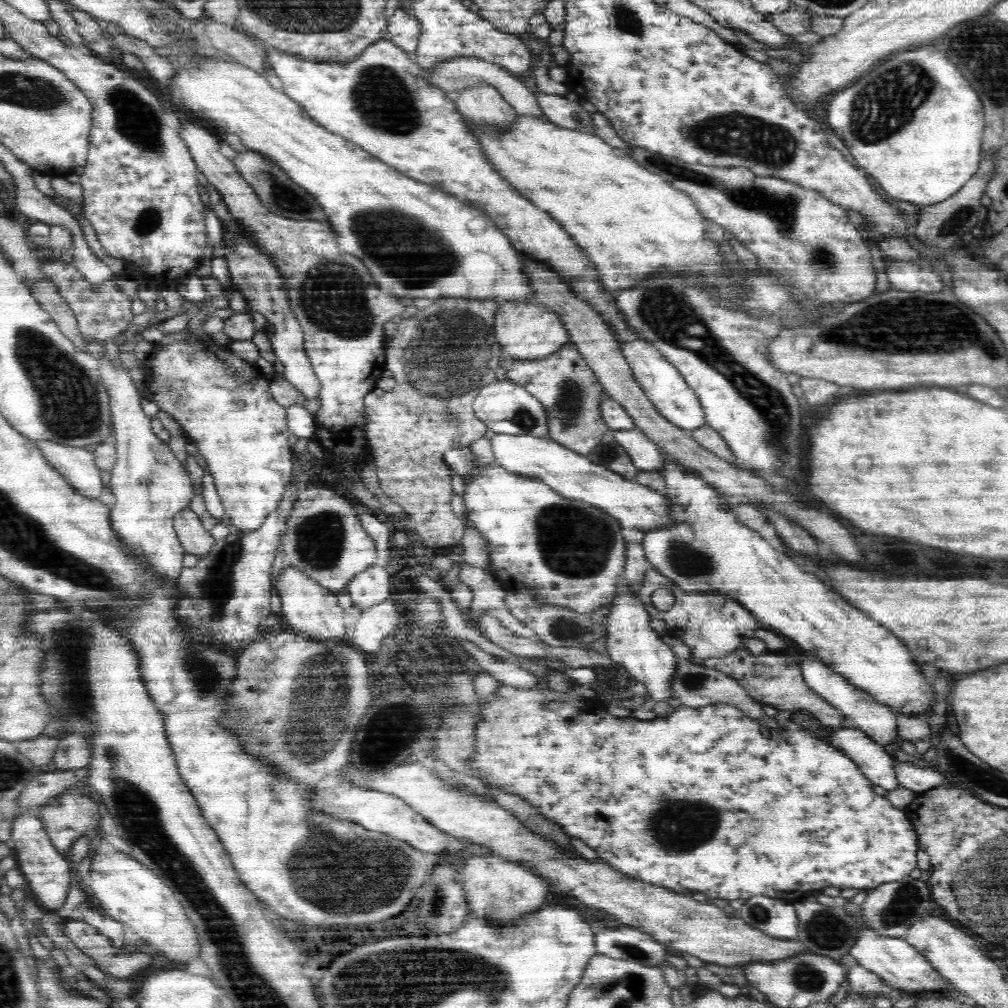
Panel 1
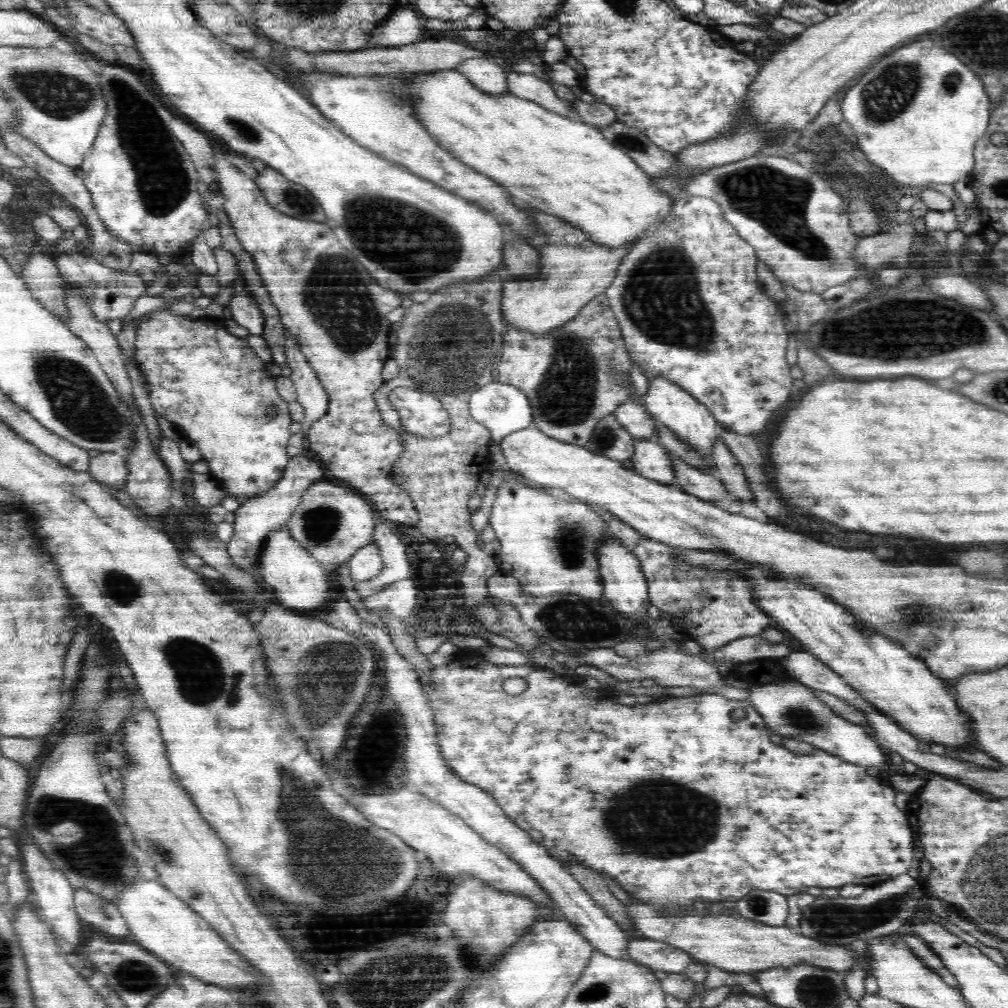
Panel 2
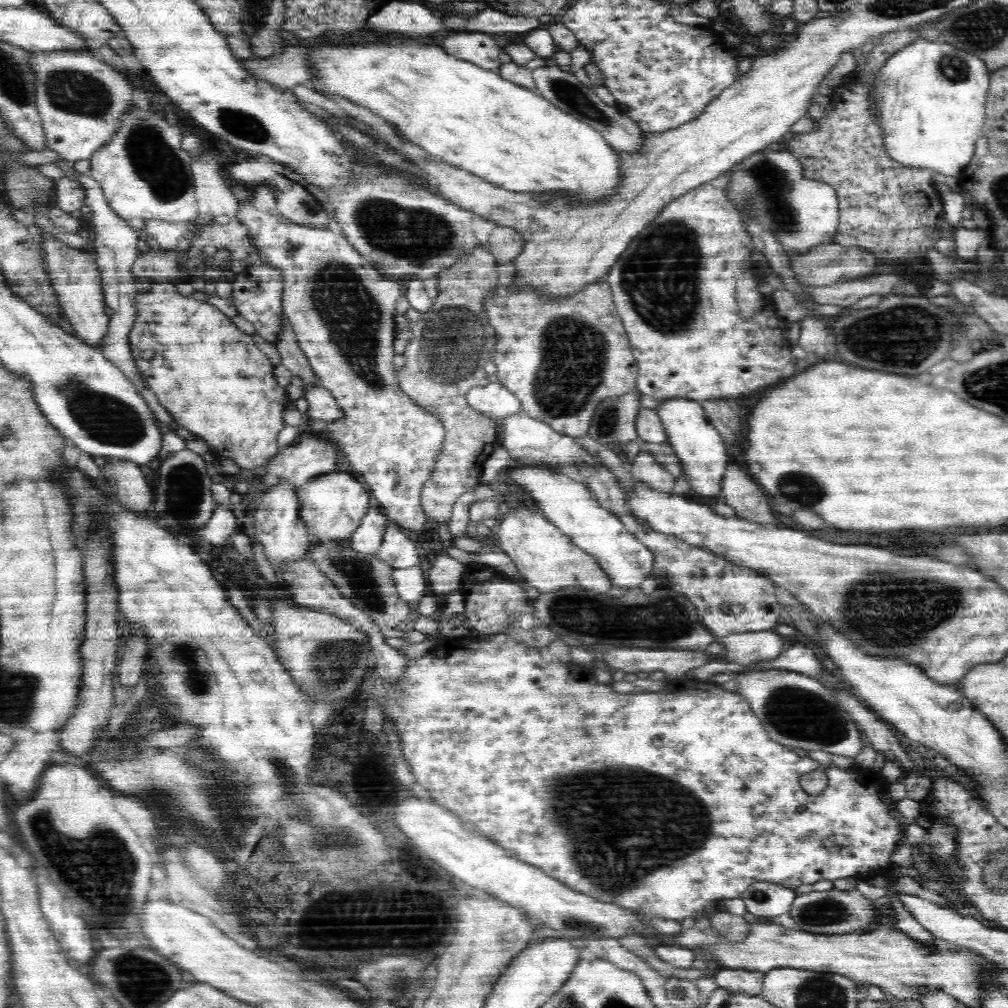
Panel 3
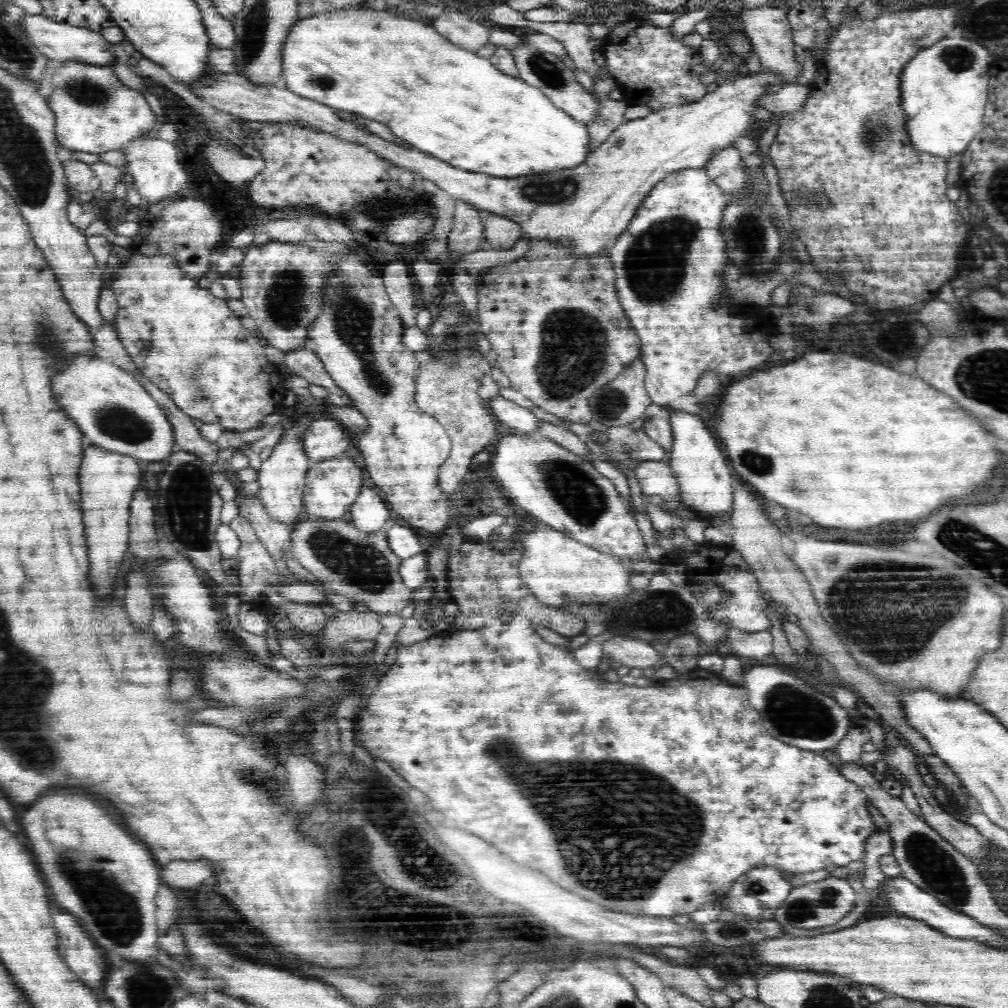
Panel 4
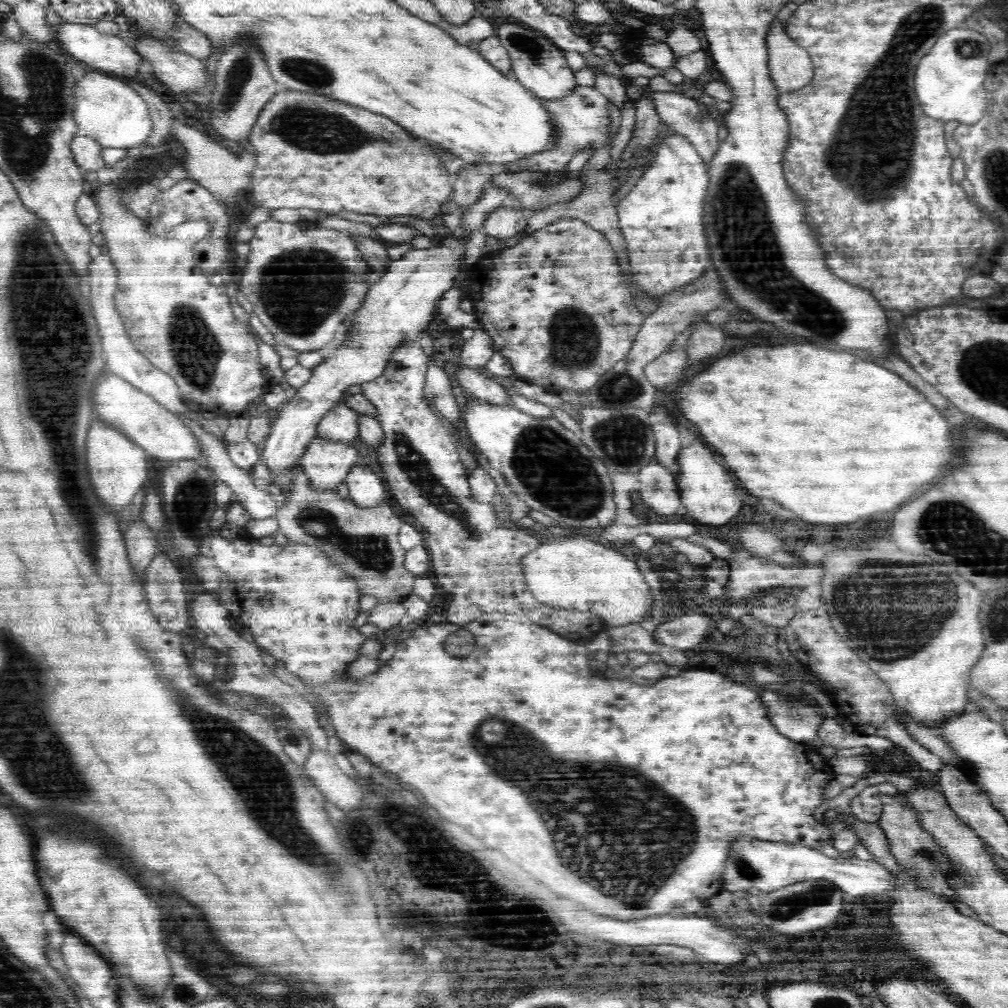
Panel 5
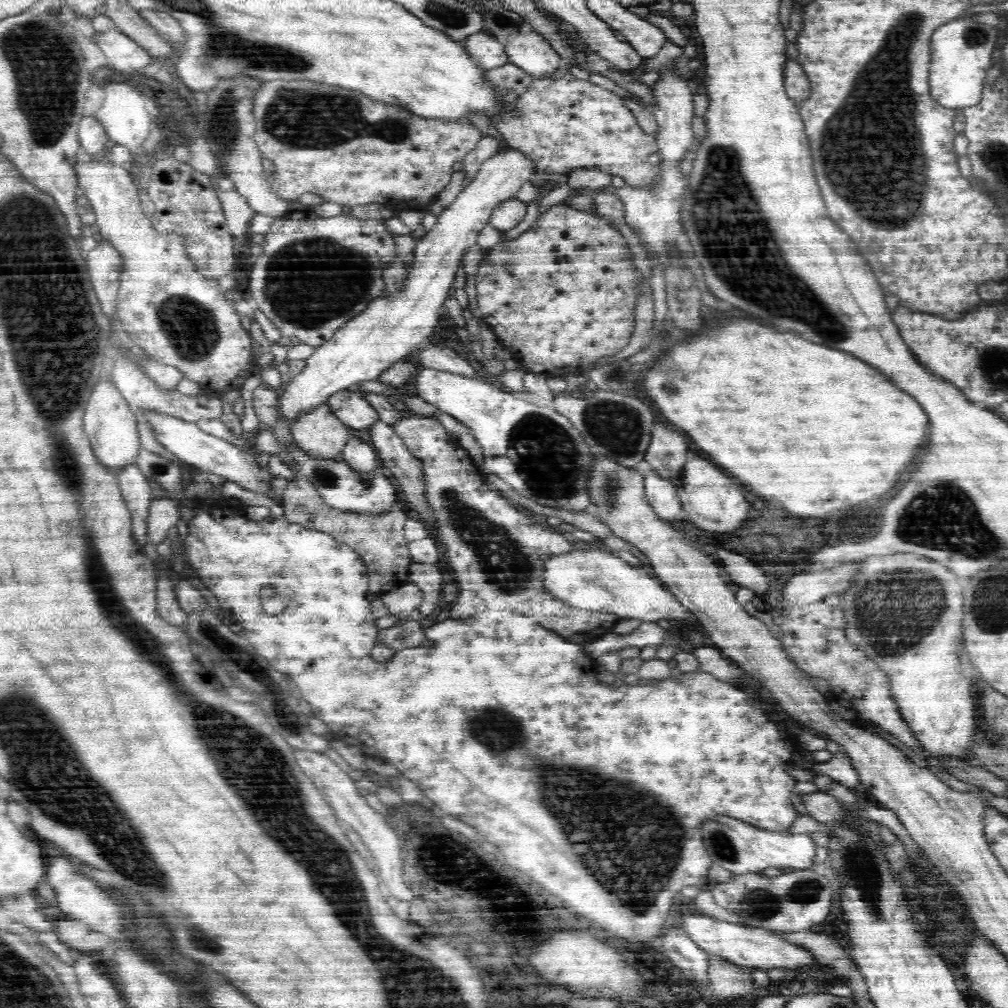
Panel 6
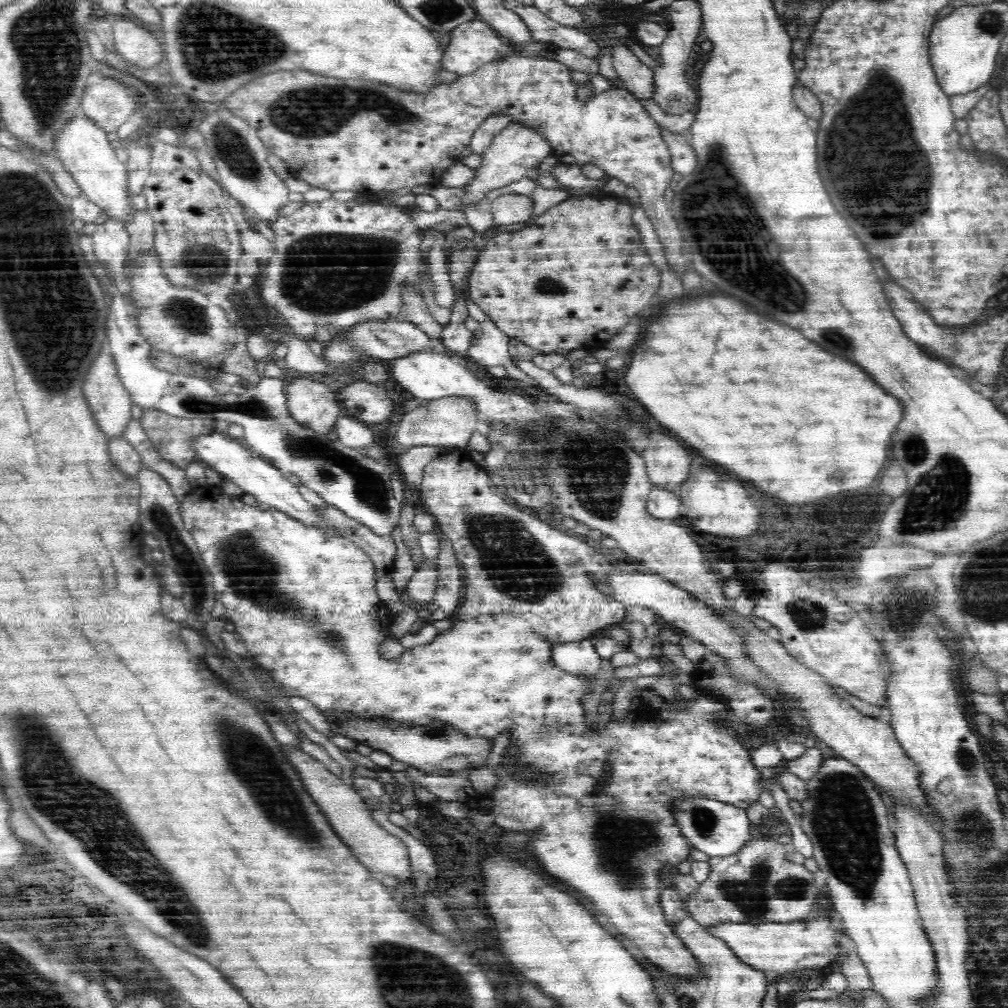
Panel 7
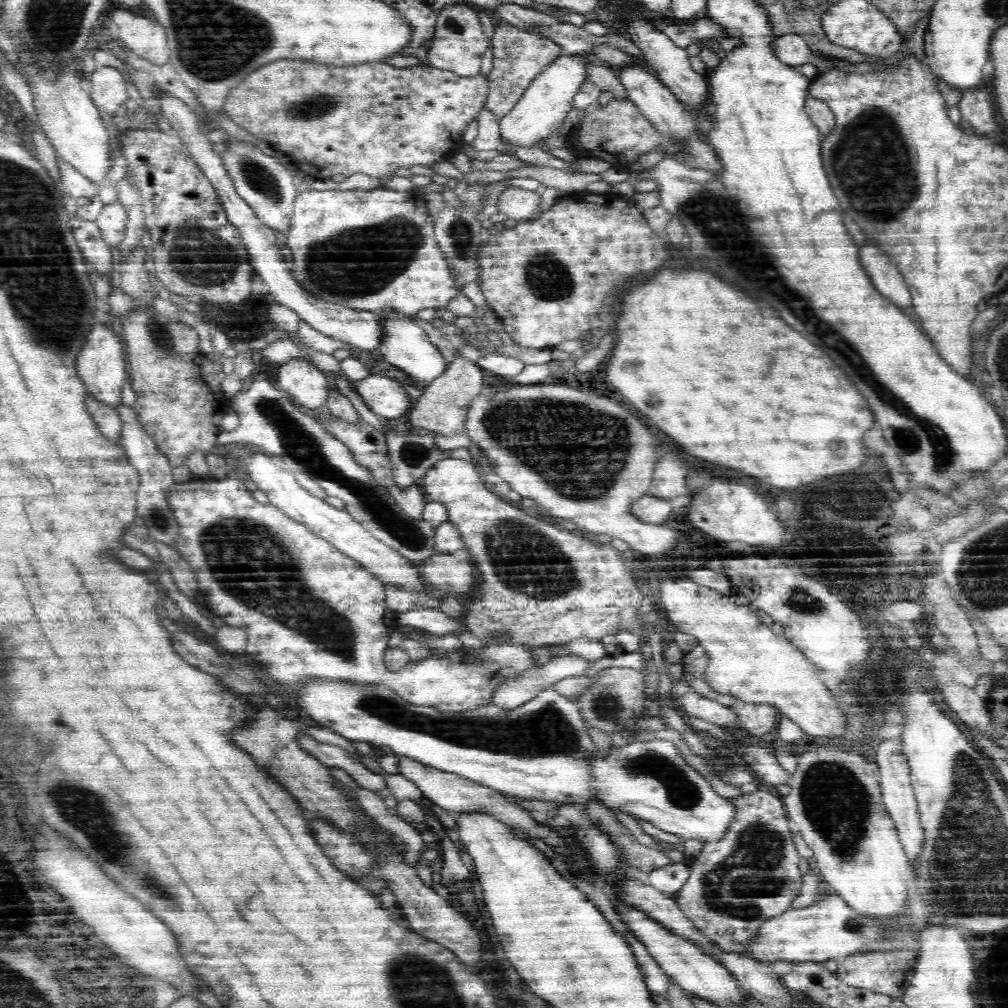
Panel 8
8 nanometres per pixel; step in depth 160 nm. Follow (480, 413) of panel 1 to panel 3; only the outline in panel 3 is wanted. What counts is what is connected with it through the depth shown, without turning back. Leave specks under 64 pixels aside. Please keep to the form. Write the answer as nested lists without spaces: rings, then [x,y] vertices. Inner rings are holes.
[[[494,378],[486,386],[468,392],[468,401],[474,410],[481,411],[494,423],[502,422],[510,414],[518,414],[523,410],[518,397]]]

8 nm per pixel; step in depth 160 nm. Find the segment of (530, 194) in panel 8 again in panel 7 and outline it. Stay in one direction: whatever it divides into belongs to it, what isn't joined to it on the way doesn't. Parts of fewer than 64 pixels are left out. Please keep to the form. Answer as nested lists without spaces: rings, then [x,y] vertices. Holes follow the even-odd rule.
[[[505,194],[492,202],[491,213],[497,228],[513,228],[533,218],[534,206],[531,195]]]

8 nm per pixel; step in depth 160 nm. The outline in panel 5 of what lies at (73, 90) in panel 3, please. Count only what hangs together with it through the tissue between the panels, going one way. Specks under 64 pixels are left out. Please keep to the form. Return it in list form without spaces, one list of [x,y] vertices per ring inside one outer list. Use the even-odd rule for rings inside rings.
[[[94,71],[93,79],[83,77],[79,82],[75,119],[79,124],[79,134],[91,136],[104,147],[121,143],[138,144],[146,140],[154,129],[142,95],[130,83],[100,71]]]

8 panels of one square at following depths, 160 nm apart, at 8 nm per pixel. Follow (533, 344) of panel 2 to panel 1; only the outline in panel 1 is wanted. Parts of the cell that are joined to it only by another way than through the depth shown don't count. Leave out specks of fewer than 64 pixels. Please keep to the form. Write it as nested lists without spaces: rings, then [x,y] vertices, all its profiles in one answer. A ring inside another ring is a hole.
[[[568,344],[544,359],[516,360],[506,379],[524,387],[544,405],[550,438],[578,454],[589,455],[609,429],[598,410],[604,389],[596,382],[596,377],[582,354]]]

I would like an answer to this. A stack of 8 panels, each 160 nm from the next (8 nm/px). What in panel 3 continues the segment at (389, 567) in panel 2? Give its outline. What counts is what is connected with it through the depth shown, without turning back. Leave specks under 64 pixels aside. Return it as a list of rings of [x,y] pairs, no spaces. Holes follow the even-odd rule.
[[[389,524],[386,527],[378,557],[386,566],[398,568],[410,568],[419,564],[414,541],[406,536],[406,529],[400,525]]]

